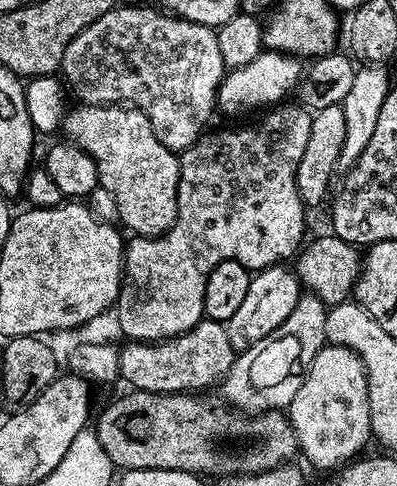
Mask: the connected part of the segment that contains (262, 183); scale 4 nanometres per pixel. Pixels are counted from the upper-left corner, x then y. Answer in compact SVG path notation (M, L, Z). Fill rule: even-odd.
M275 105L266 112L267 115L260 123L251 123L248 127L239 127L236 131L211 131L200 135L199 140L189 149L179 155L179 188L177 189L177 217L173 225L163 235L135 235L128 238L123 253L123 284L119 287L119 298L113 308L113 315L119 318L119 327L127 334L128 340L137 343L160 343L163 339L172 339L197 325L205 318L205 281L209 281L209 273L221 265L221 261L237 261L245 265L247 270L254 273L264 271L287 261L300 250L304 242L303 230L307 227L307 215L301 193L297 189L297 165L301 165L301 156L305 154L305 145L309 142L312 112L302 105L287 107Z

